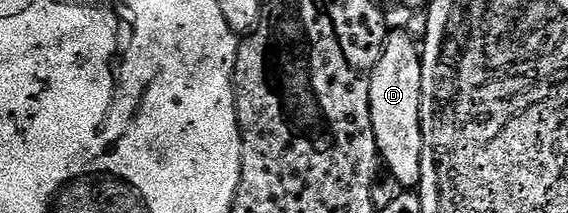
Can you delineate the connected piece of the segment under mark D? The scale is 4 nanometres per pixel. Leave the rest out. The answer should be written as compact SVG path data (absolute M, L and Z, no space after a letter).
M390 30L385 36L385 48L371 77L371 121L375 141L384 170L390 171L403 189L413 189L421 182L423 165L423 133L421 132L421 53L419 43L405 31Z

